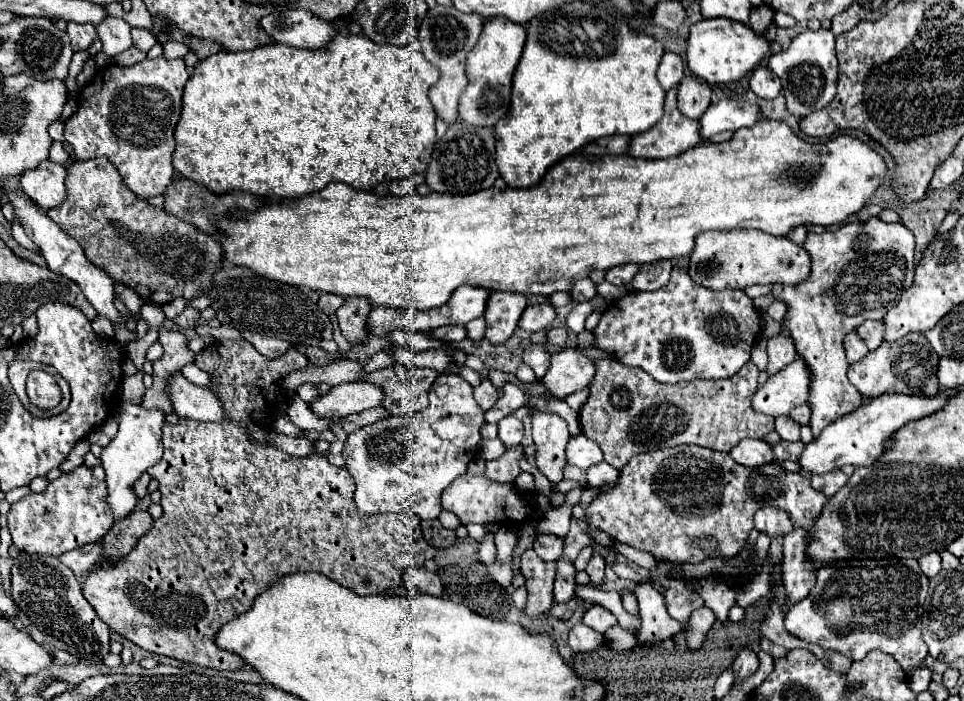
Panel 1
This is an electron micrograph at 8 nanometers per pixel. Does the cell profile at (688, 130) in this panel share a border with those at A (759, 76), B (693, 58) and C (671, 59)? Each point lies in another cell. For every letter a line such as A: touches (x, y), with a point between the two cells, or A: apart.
A: apart
B: apart
C: touches (672, 87)

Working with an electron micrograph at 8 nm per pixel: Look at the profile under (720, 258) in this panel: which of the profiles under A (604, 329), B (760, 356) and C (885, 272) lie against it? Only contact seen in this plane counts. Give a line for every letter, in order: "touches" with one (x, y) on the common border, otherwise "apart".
A: touches (711, 288)
B: apart
C: touches (809, 274)

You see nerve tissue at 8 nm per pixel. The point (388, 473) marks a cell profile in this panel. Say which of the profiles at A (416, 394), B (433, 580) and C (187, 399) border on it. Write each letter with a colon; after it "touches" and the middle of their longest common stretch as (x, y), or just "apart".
A: touches (426, 405)
B: apart
C: apart

